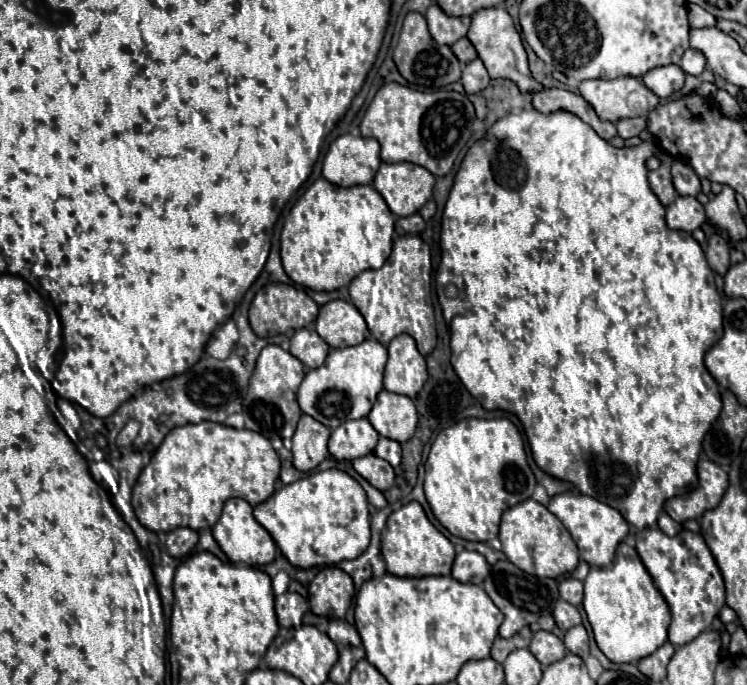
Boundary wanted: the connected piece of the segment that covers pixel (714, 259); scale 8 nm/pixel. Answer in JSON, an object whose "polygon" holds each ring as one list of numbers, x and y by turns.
{"polygon":[[719,233,709,237,709,247,705,255,711,269,725,275,725,271,729,269,729,243]]}

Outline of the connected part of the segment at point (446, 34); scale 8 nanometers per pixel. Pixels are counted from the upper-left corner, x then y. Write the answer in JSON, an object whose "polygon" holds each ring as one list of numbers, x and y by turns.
{"polygon":[[433,3,427,13,425,13,427,25,429,25,429,33,433,35,433,39,439,45,453,45,459,37,467,35,469,17,451,17,447,15,437,3]]}

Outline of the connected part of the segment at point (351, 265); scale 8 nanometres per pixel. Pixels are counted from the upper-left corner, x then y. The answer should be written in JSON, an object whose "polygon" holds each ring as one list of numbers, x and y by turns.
{"polygon":[[317,179,293,205,281,231,281,259,285,273,299,285,315,291,333,291,349,285,351,279,367,269,379,269,391,253,395,215,373,185,339,187,327,179]]}

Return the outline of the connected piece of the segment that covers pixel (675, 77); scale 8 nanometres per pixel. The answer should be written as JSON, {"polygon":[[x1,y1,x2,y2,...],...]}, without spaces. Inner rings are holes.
{"polygon":[[679,65,655,67,643,75,643,83,661,99,667,99,675,91,679,91,685,83,685,73]]}

